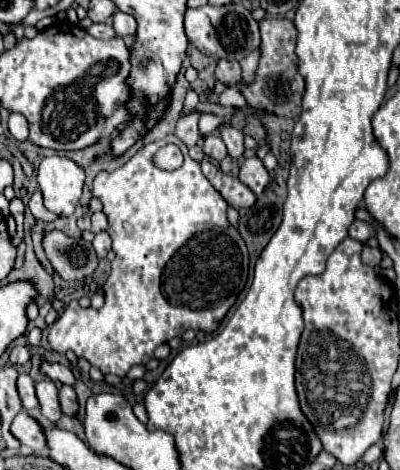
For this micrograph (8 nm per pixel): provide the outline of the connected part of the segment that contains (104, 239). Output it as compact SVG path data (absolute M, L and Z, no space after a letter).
M105 231L97 233L95 239L93 239L93 249L97 251L97 257L103 259L111 251L111 237L109 237L109 233L105 233Z

